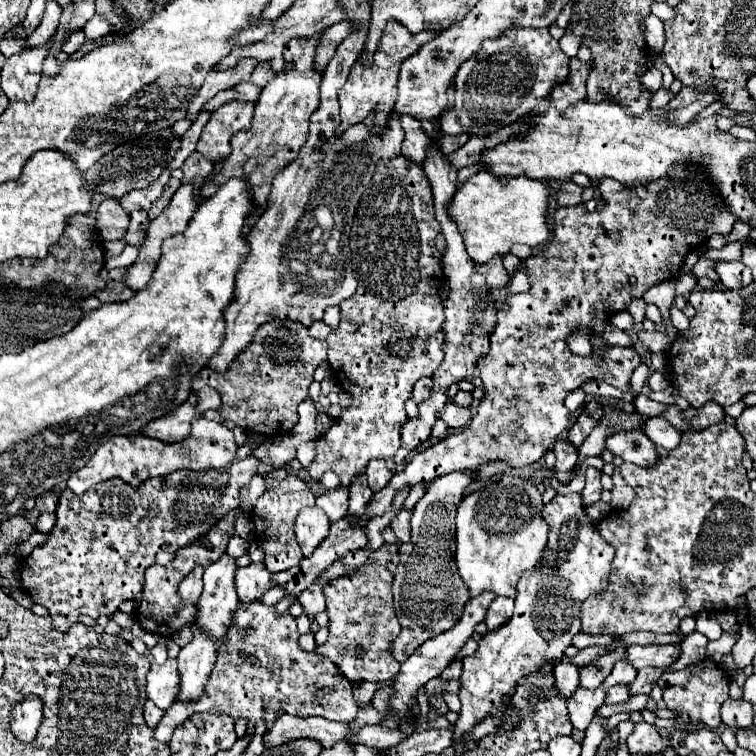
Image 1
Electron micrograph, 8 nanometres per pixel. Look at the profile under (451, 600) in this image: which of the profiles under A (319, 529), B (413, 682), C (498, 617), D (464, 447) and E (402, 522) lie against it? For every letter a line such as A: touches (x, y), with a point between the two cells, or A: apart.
A: apart
B: touches (438, 634)
C: apart
D: touches (447, 473)
E: touches (410, 529)

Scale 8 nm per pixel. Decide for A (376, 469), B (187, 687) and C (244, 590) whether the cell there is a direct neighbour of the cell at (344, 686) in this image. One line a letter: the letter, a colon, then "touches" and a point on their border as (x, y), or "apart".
A: apart
B: touches (214, 661)
C: touches (249, 601)

